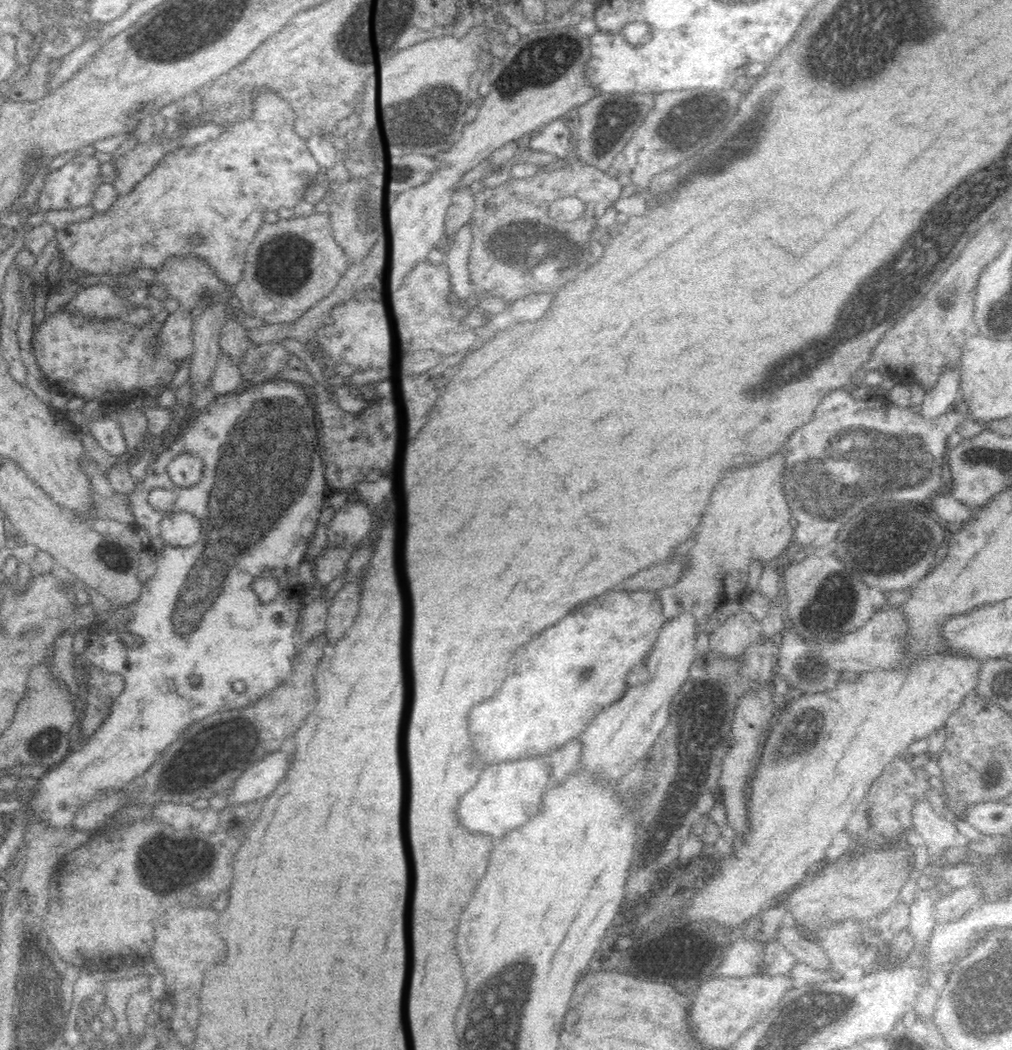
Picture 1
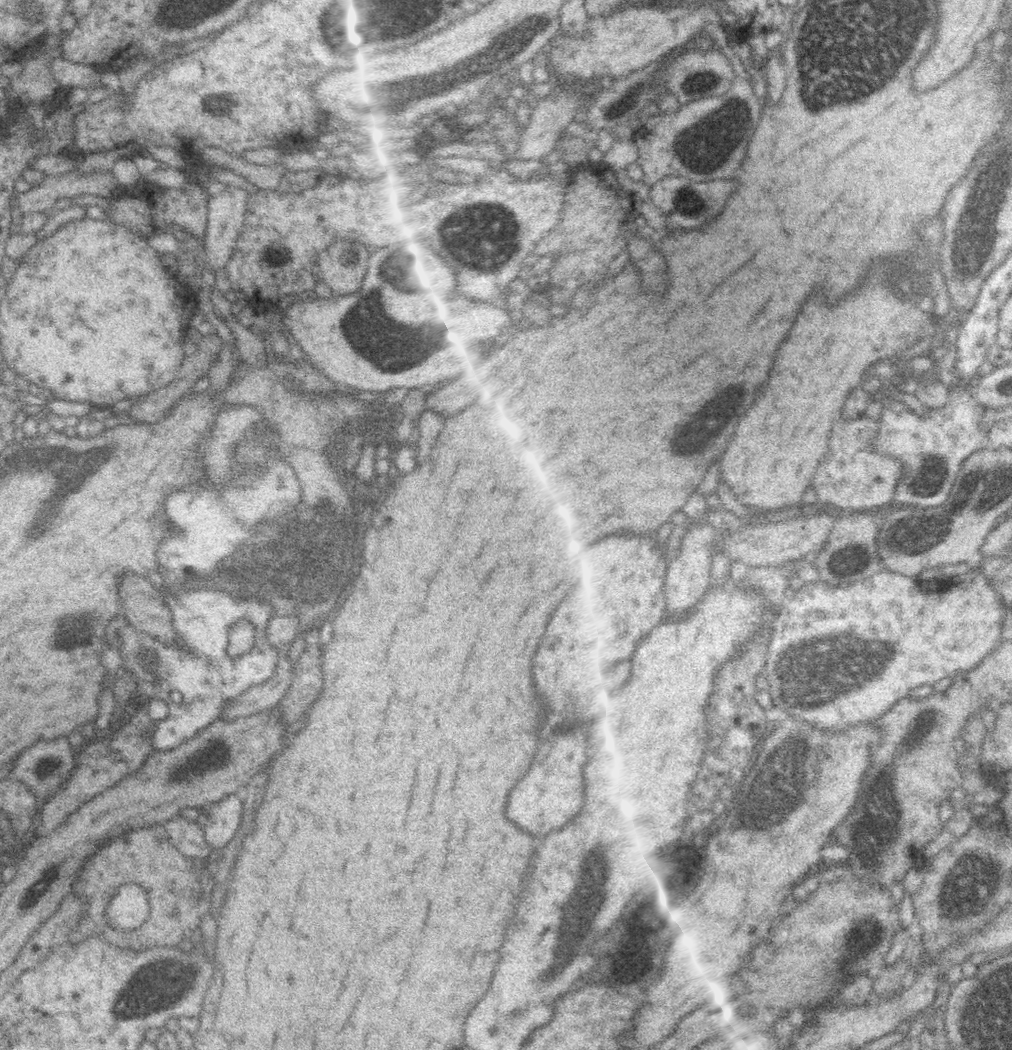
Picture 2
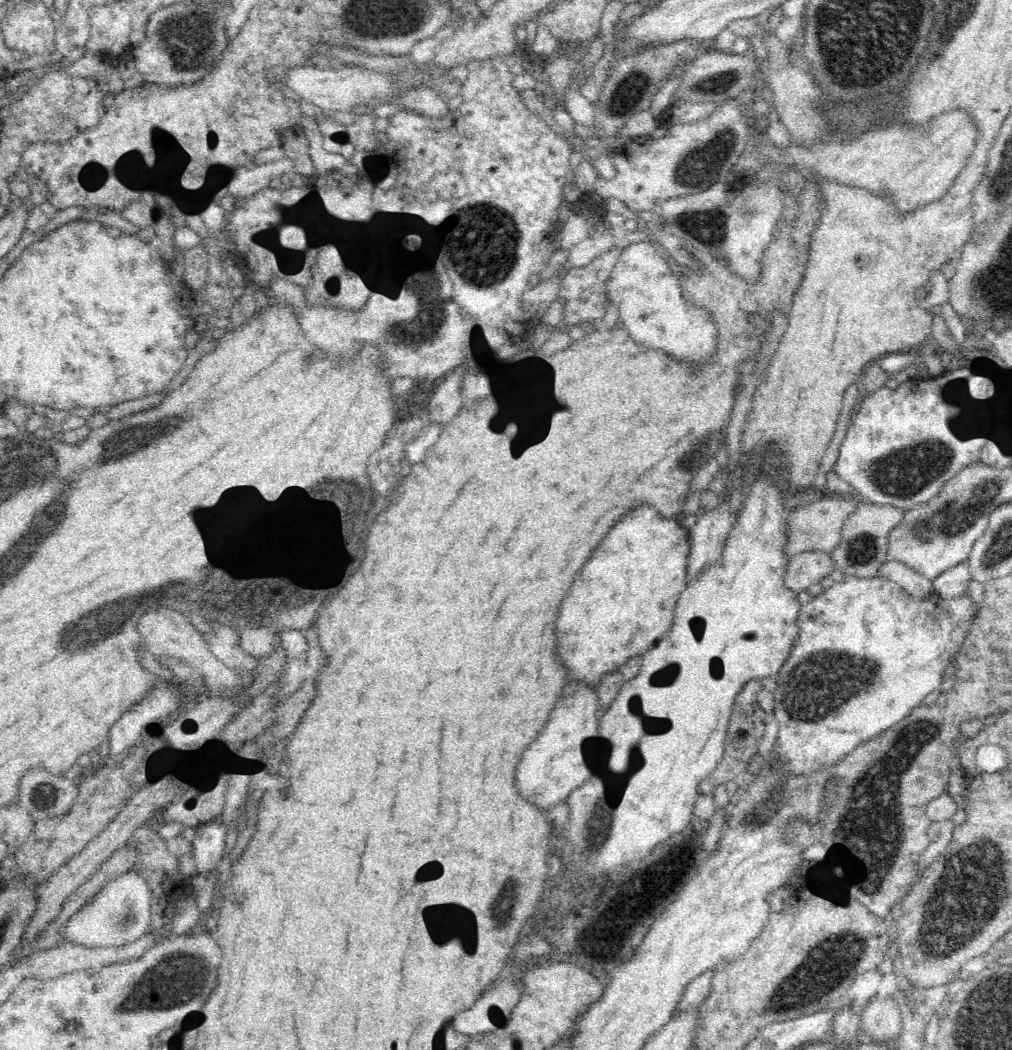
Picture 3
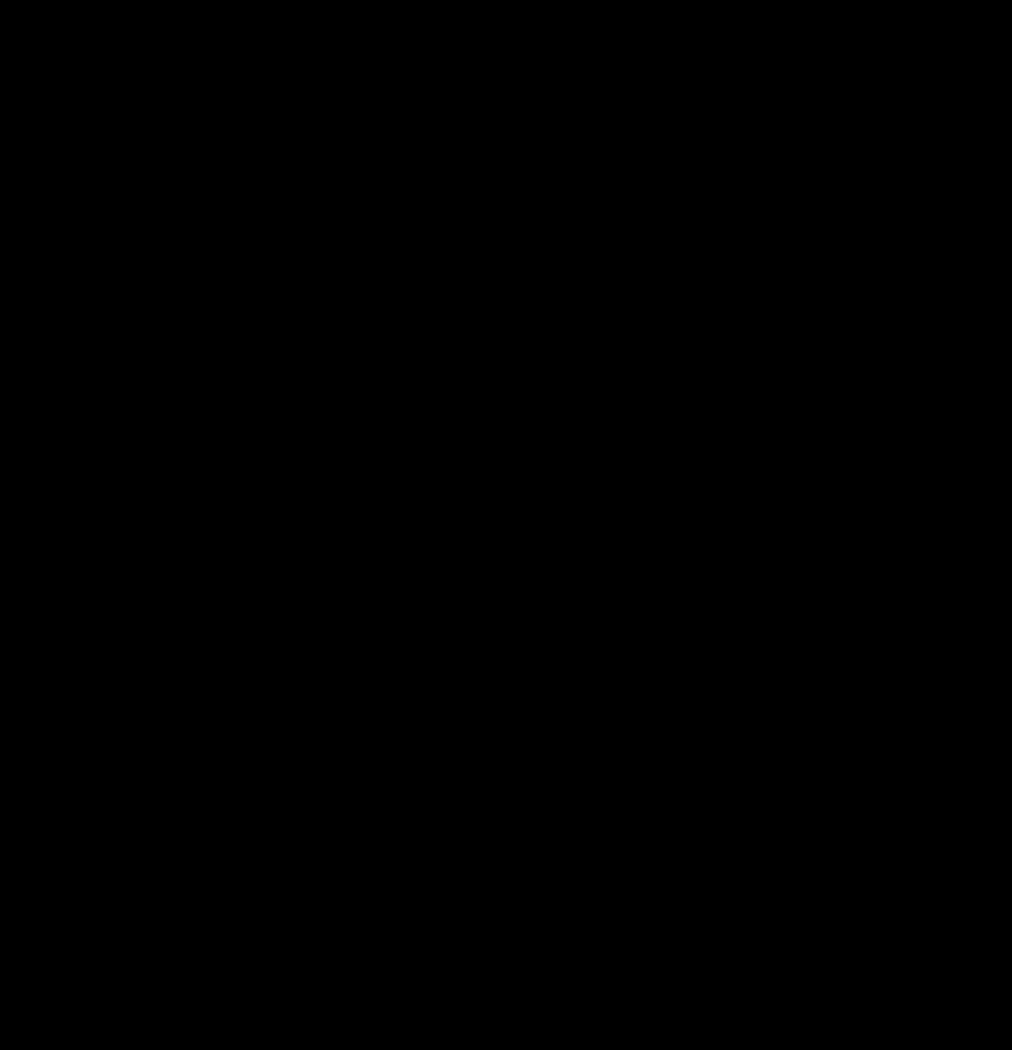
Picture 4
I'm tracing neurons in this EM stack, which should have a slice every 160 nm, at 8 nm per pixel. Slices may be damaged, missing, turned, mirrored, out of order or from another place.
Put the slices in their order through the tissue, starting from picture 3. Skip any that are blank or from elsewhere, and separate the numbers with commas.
3, 2, 1

